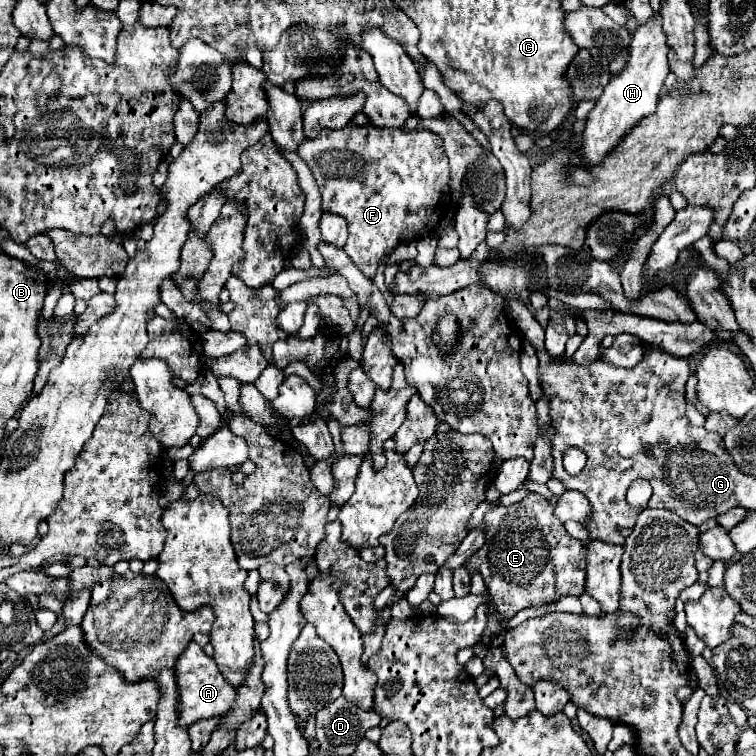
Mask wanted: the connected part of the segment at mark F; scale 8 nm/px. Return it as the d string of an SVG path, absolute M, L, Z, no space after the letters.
M346 125L334 131L322 131L316 139L306 139L298 147L298 155L306 161L316 177L322 209L338 213L348 221L348 241L344 251L360 271L374 279L380 259L392 253L398 245L416 241L418 237L432 235L444 219L448 207L448 159L444 155L442 139L430 129L376 129L370 125Z

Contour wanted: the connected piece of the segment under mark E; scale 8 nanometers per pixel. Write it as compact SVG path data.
M552 505L496 507L484 515L484 529L486 543L472 555L468 569L470 573L482 573L502 617L512 619L520 609L552 603L560 595L584 593L586 547L570 537L554 517Z

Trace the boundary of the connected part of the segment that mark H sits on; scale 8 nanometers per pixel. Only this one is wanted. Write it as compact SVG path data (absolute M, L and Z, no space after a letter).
M656 13L648 23L638 25L634 29L630 43L630 57L624 71L610 79L610 83L604 87L604 93L600 95L600 99L596 101L594 109L588 115L580 147L588 167L600 165L600 161L616 149L616 143L620 143L622 135L628 135L628 131L632 131L632 127L636 127L640 119L656 111L662 81L666 79L668 73L670 73L668 43L664 29L660 27L660 13Z

